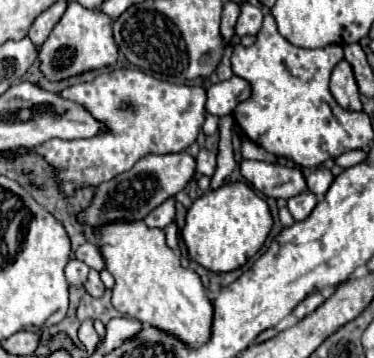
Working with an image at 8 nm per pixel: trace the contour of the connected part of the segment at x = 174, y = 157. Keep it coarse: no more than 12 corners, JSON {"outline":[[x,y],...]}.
{"outline":[[188,152],[148,154],[102,182],[82,220],[144,220],[196,172]]}

